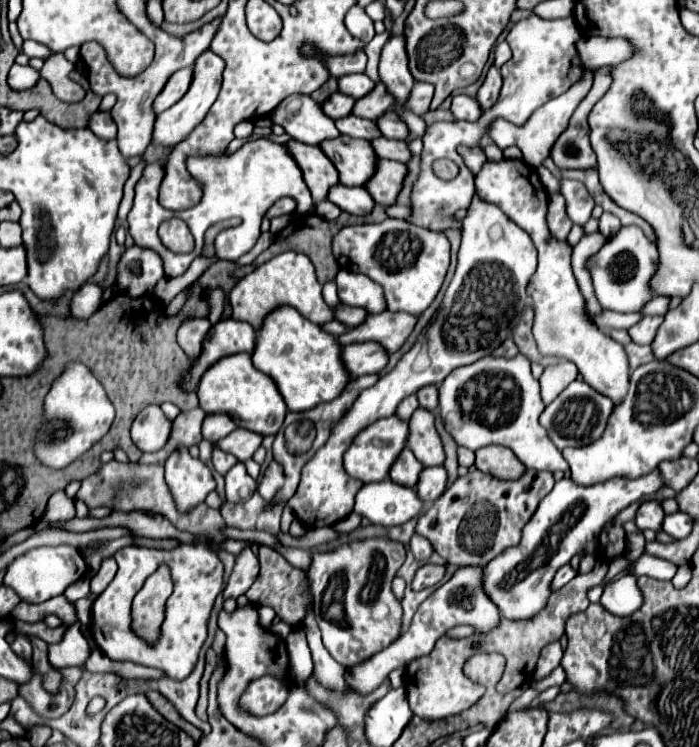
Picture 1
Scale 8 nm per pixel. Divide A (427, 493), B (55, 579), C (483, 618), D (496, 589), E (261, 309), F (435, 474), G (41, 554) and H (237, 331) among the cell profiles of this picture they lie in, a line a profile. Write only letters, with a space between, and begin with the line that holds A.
A F
B G
C
D
E
H

